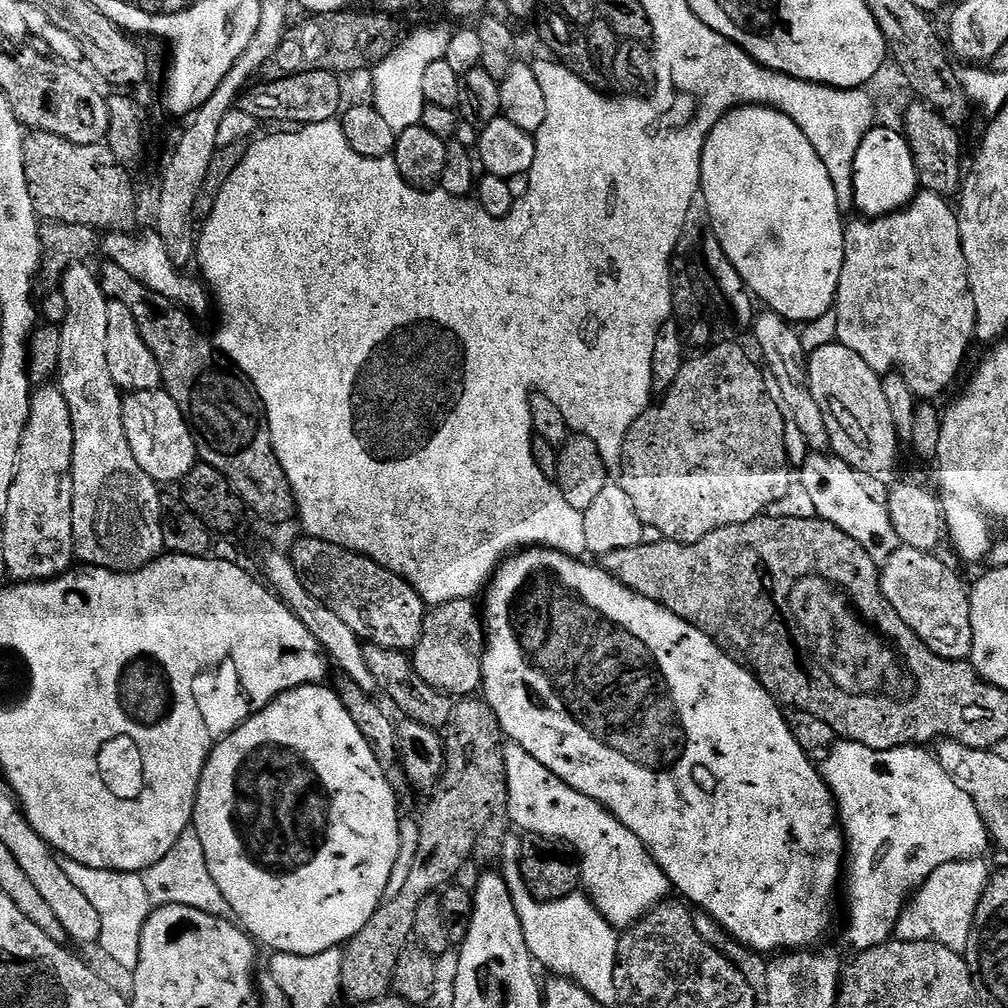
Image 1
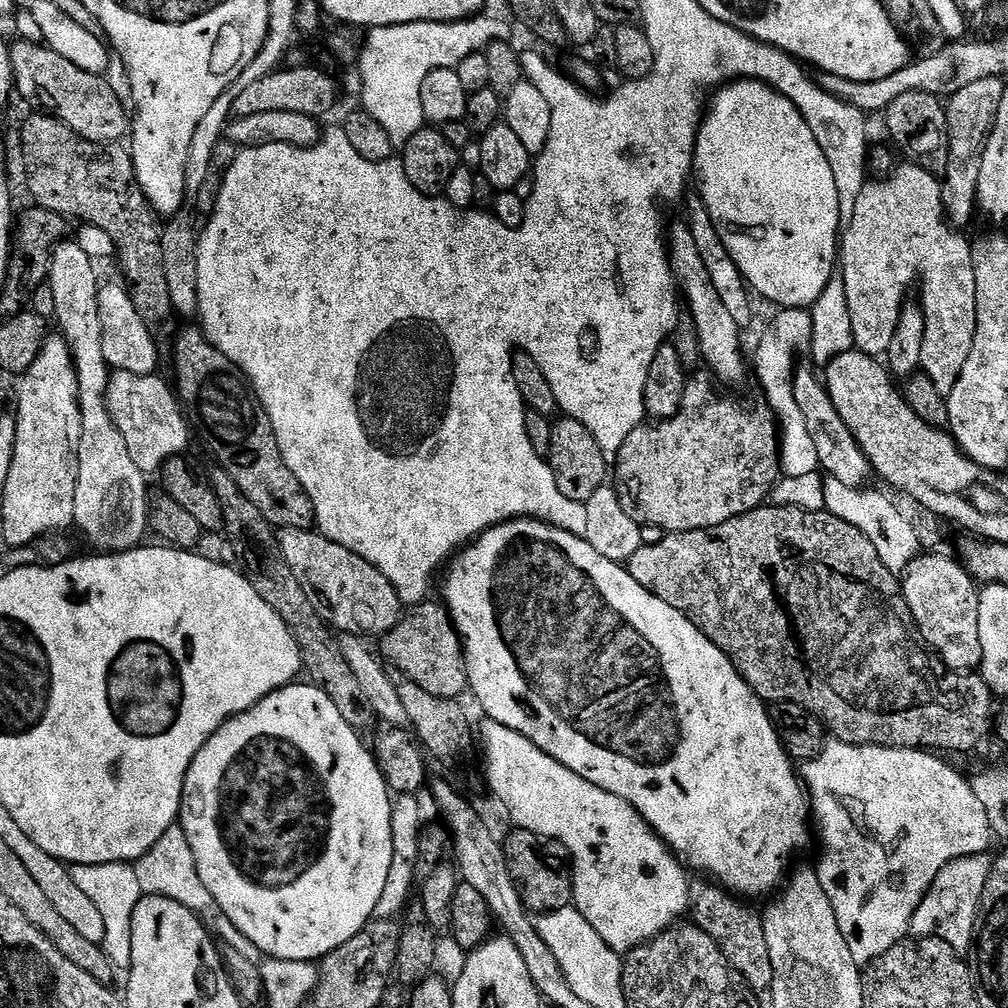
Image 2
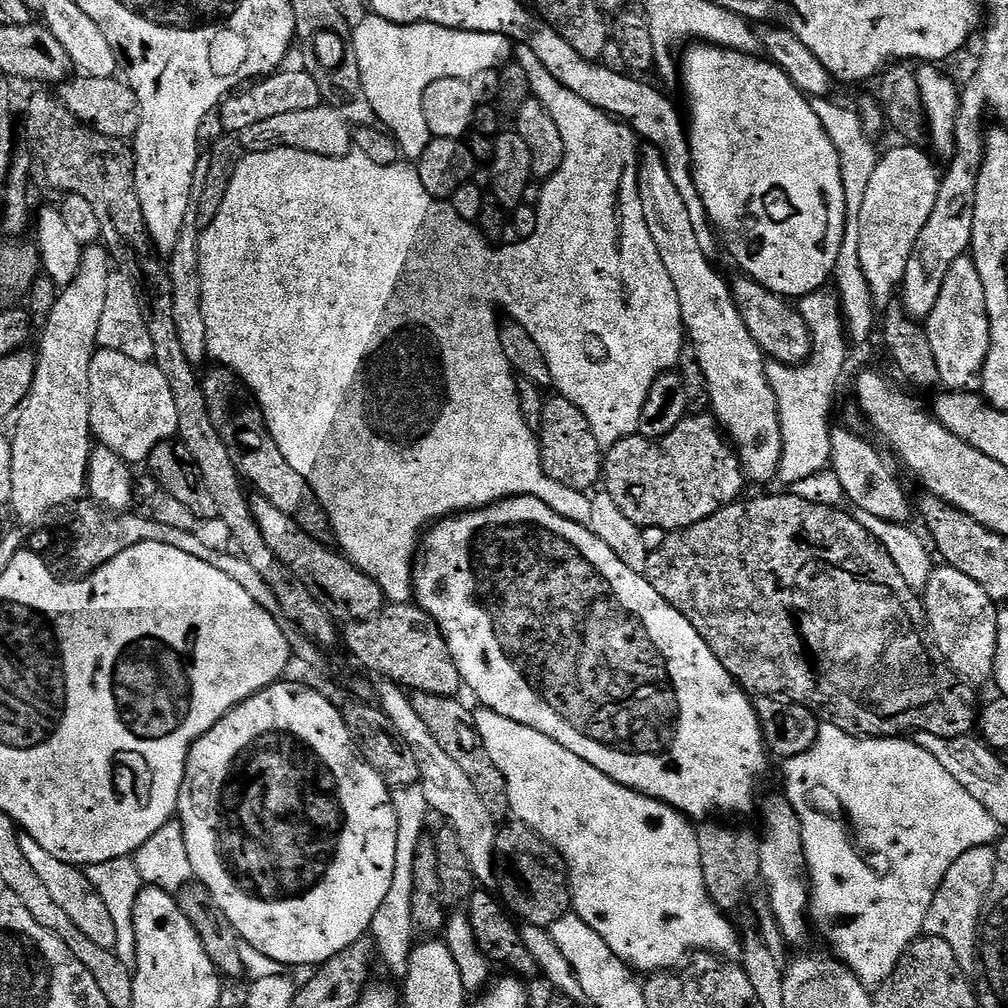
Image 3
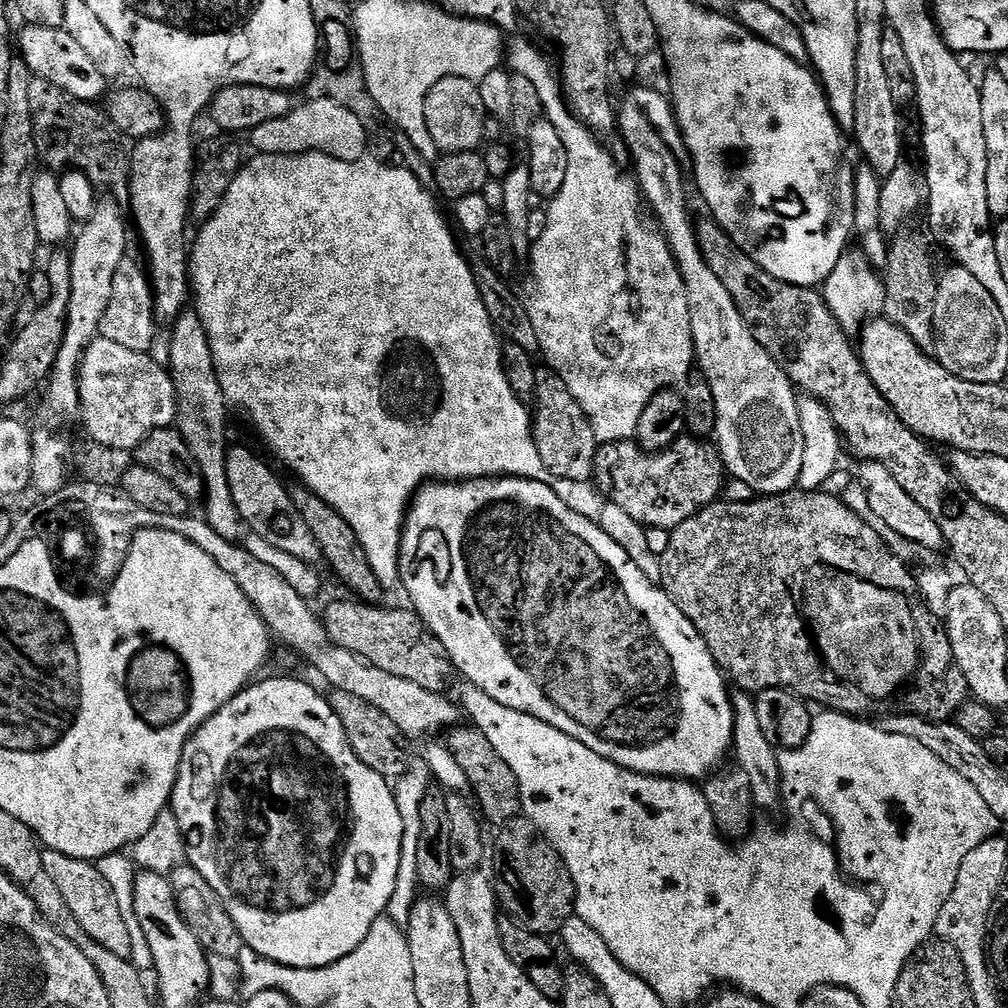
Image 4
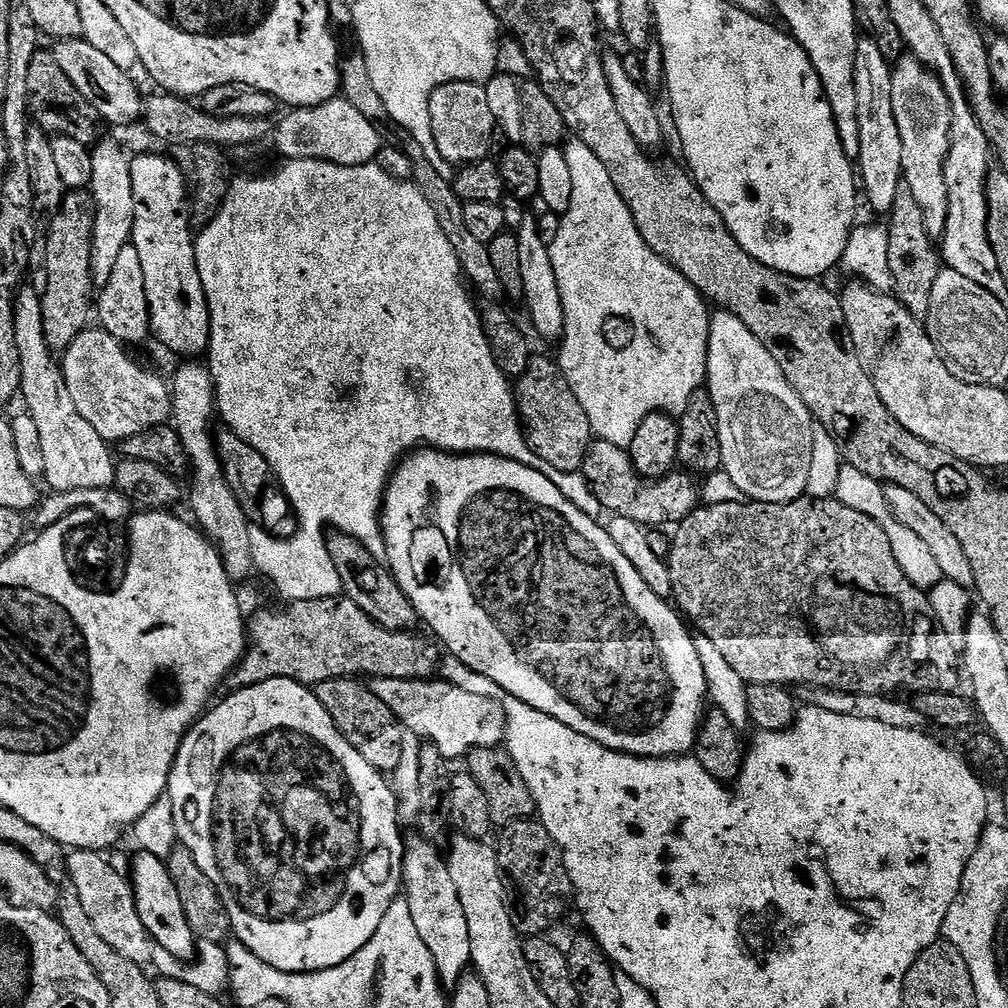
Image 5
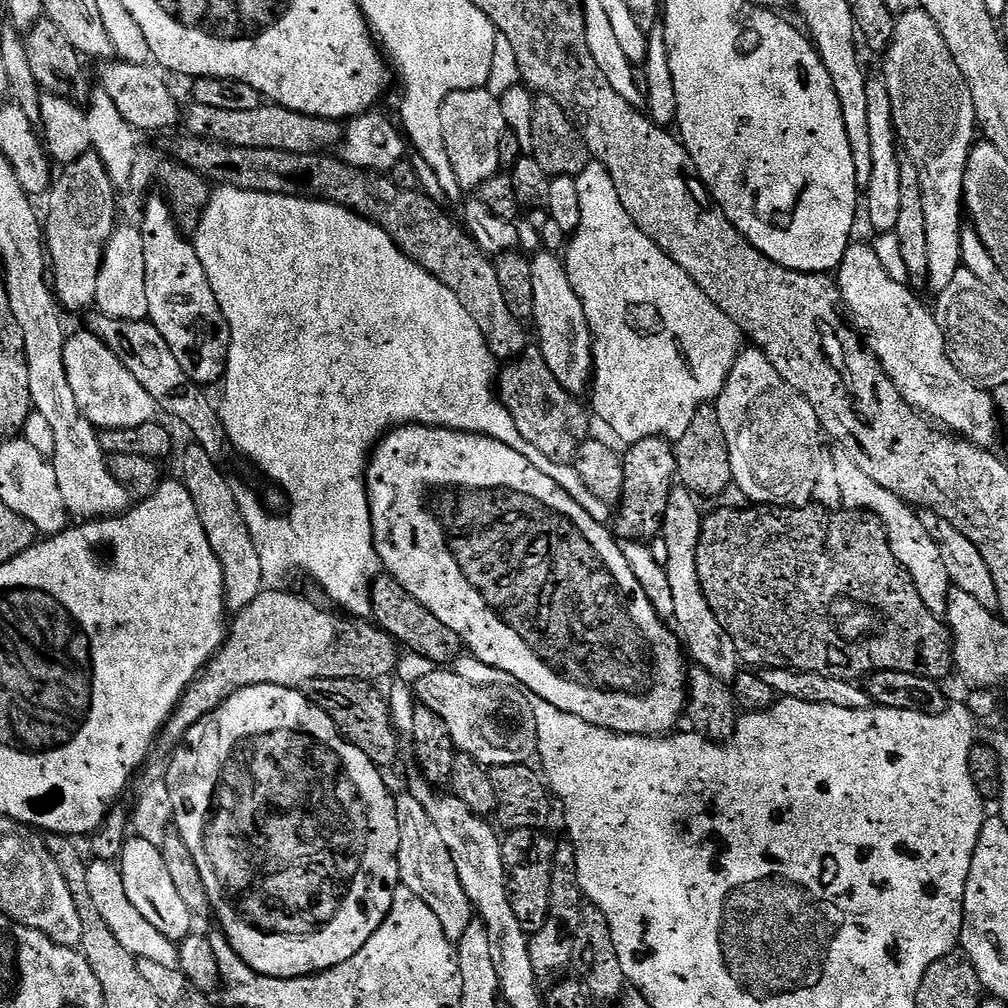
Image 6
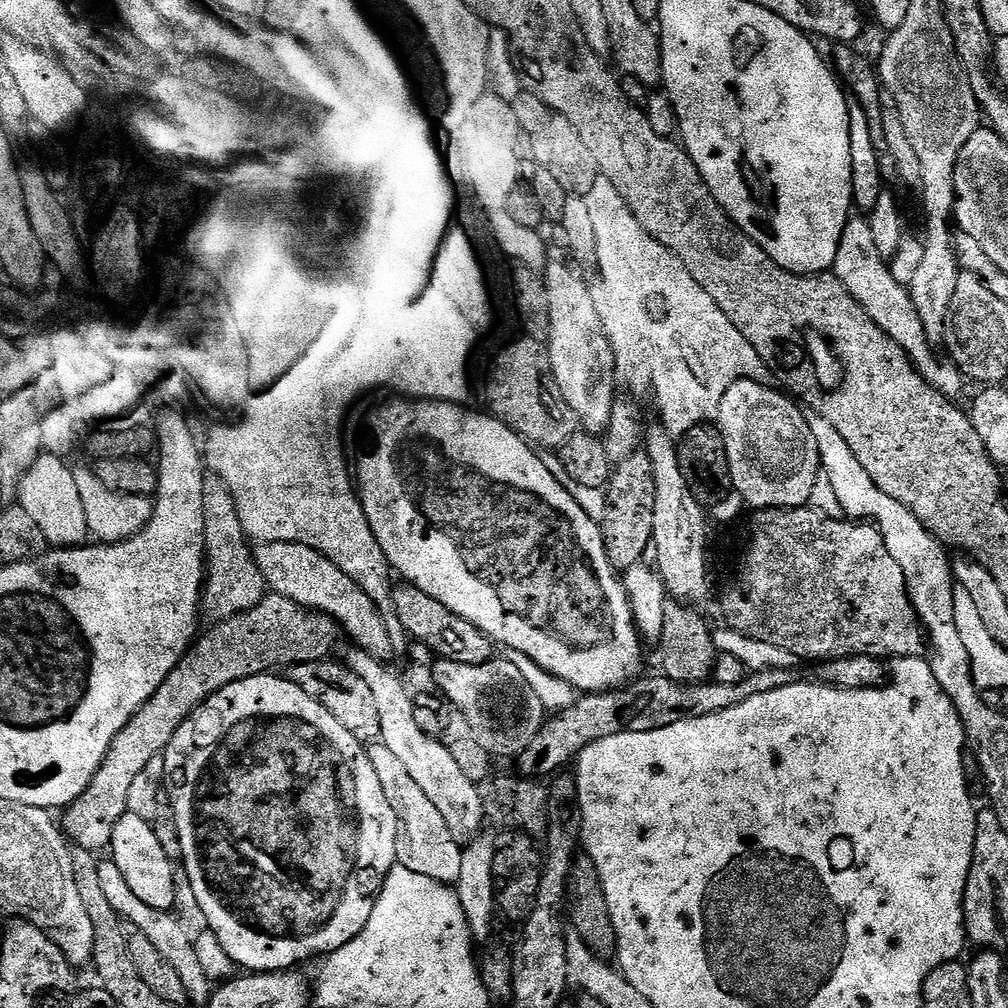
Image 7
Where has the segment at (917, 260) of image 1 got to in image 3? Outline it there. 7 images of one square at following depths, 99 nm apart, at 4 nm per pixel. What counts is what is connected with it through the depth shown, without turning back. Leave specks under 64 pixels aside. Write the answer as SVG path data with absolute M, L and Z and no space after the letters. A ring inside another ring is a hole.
M900 146L892 148L876 161L874 175L870 178L870 186L866 189L866 199L862 202L862 231L858 242L858 254L862 258L862 270L866 274L868 287L872 289L872 298L877 305L893 303L892 284L901 285L911 252L922 232L930 214L934 211L936 195L939 192L941 173L936 172L937 161L920 146ZM965 255L950 267L937 305L926 319L926 331L930 338L930 350L934 350L934 362L938 362L940 384L948 390L968 390L980 378L980 372L990 350L990 318L986 312L986 290L982 290L982 278L978 278L978 266L971 255Z

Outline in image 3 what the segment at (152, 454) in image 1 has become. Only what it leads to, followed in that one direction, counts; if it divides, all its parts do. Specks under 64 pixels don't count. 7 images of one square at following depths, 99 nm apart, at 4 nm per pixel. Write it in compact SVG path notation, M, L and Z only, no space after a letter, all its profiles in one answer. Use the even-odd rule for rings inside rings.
M100 348L90 362L90 398L93 437L130 466L143 465L154 446L179 433L178 406L174 406L170 382L154 363L134 362L134 358L118 354L118 350Z

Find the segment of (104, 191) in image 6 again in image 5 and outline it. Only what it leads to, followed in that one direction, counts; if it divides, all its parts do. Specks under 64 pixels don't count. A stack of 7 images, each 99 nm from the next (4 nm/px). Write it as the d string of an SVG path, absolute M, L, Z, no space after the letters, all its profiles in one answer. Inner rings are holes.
M69 191L67 195L65 195L63 204L60 205L58 211L53 216L56 217L53 218L52 225L50 225L48 228L48 237L46 237L44 240L44 276L46 279L48 279L48 285L46 285L45 288L42 288L43 302L41 306L45 322L46 342L52 349L53 353L60 354L63 353L64 349L70 346L70 342L74 342L74 338L78 338L78 334L80 332L89 327L90 320L88 320L88 315L91 317L94 312L94 281L92 278L92 231L94 230L94 218L96 217L96 203L92 201L91 191Z

